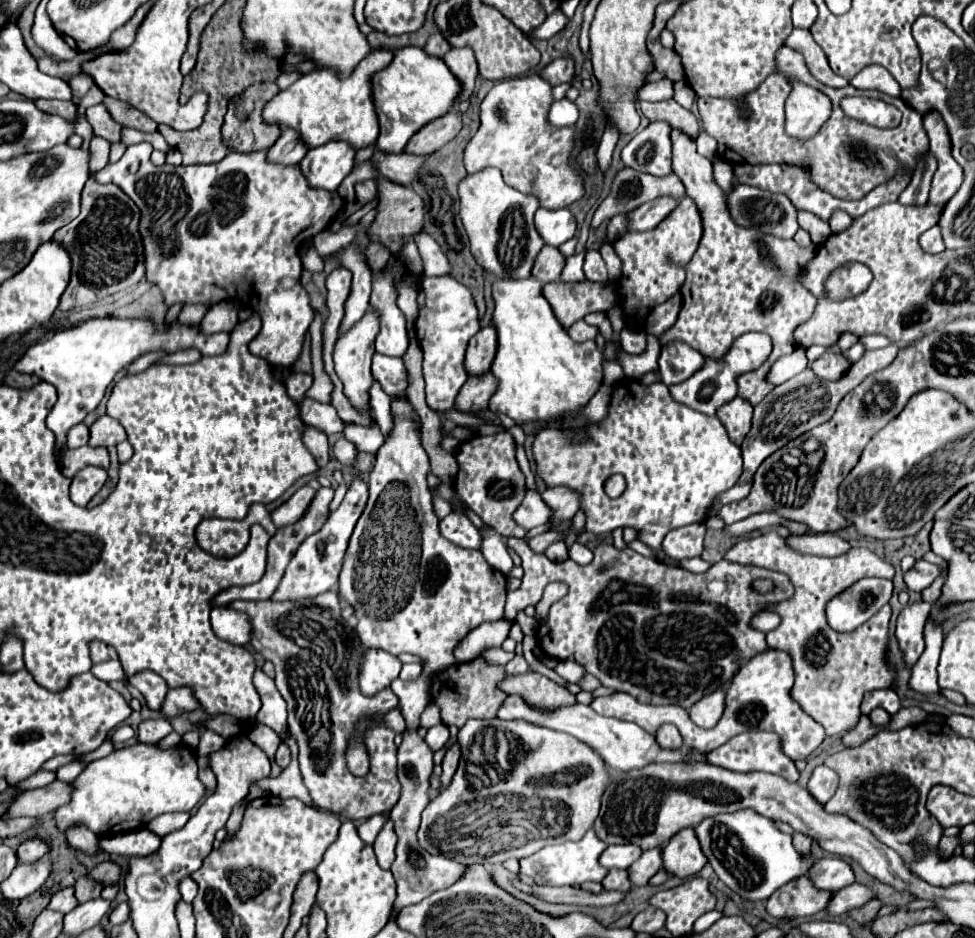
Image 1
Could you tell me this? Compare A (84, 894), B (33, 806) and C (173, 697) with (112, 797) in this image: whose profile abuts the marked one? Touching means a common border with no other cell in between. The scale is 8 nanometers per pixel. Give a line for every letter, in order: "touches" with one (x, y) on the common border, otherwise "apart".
A: apart
B: touches (68, 801)
C: apart

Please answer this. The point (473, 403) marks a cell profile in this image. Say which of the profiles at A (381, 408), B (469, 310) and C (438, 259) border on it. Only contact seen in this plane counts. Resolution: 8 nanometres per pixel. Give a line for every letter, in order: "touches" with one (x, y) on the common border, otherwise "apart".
A: apart
B: touches (459, 391)
C: apart

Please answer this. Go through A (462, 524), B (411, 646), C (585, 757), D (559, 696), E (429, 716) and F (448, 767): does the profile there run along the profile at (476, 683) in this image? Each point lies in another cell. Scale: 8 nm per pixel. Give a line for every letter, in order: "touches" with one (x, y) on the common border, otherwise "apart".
A: apart
B: touches (436, 675)
C: touches (477, 719)
D: touches (499, 688)
E: touches (439, 709)
F: apart

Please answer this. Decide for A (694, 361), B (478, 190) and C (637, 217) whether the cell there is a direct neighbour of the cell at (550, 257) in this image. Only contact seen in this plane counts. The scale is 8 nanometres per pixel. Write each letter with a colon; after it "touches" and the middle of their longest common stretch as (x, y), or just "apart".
A: apart
B: touches (534, 260)
C: apart

